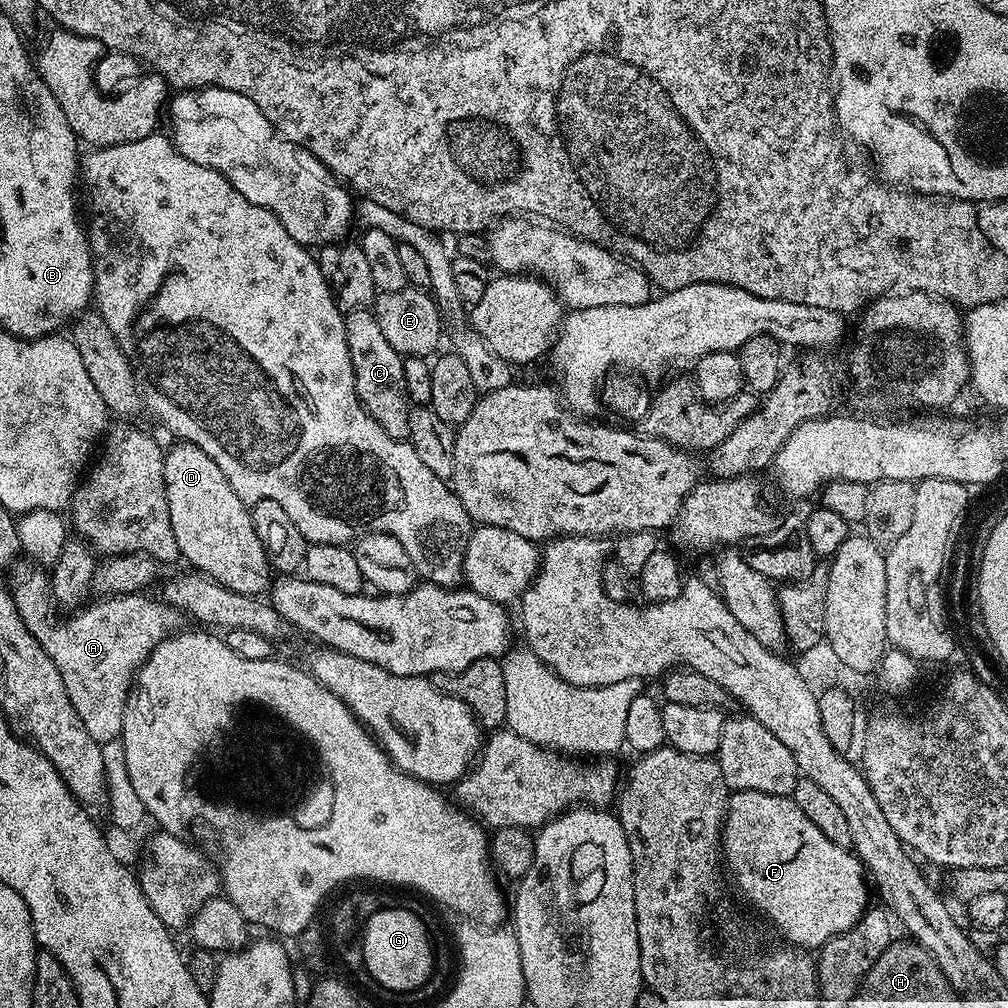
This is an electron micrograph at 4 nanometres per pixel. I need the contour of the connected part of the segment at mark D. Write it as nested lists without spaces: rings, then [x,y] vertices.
[[[176,442],[173,443],[173,448],[170,447],[164,453],[164,481],[166,482],[166,502],[170,506],[170,526],[174,526],[174,538],[178,542],[178,550],[180,551],[181,557],[186,561],[189,560],[190,563],[193,564],[195,571],[197,573],[203,574],[208,577],[210,580],[216,581],[216,583],[222,585],[223,588],[229,588],[230,590],[234,590],[238,594],[246,594],[247,596],[255,596],[259,597],[261,594],[267,593],[270,588],[270,581],[273,579],[274,576],[274,569],[271,564],[268,562],[268,555],[266,554],[266,550],[262,546],[262,542],[258,538],[258,534],[254,530],[254,522],[252,521],[252,514],[249,508],[249,505],[244,504],[242,502],[242,498],[238,498],[238,494],[234,494],[234,486],[230,486],[230,482],[226,482],[226,474],[222,474],[222,470],[218,470],[218,462],[214,462],[214,458],[210,458],[210,454],[206,454],[206,450],[202,450],[196,444],[189,444],[187,442]]]

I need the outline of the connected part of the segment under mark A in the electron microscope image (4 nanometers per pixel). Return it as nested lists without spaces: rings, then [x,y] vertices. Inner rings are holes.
[[[40,572],[18,573],[10,591],[22,622],[26,622],[46,654],[50,654],[54,666],[58,666],[62,686],[66,686],[82,726],[101,742],[117,739],[136,673],[152,651],[181,627],[181,613],[159,599],[147,600],[144,594],[114,596],[73,611],[69,615],[72,617],[61,624],[48,625],[50,580],[45,573],[44,576]]]

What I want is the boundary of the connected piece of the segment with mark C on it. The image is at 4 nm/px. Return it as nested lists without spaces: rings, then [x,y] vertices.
[[[353,308],[344,312],[346,342],[350,346],[350,362],[354,366],[354,386],[362,406],[395,440],[408,440],[410,430],[410,401],[406,390],[404,373],[405,357],[399,356],[386,342],[378,327],[375,311],[367,308]]]

